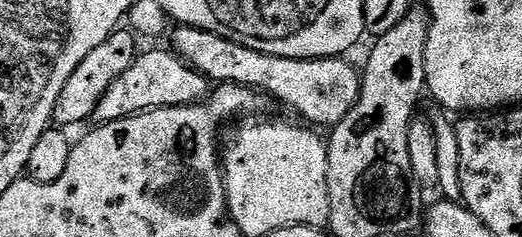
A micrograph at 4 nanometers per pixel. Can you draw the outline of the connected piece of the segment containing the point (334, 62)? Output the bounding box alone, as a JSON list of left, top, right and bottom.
[170,24,361,127]

